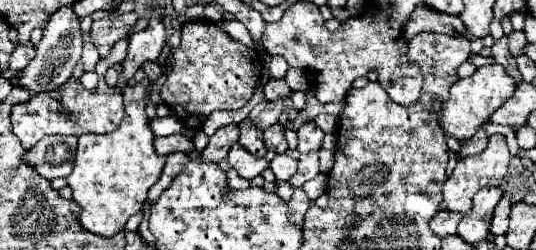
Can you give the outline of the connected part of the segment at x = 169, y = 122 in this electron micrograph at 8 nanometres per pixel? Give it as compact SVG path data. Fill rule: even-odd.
M169 115L169 117L155 117L151 121L151 129L155 131L155 135L173 135L173 133L181 133L183 123L179 121L177 115Z

